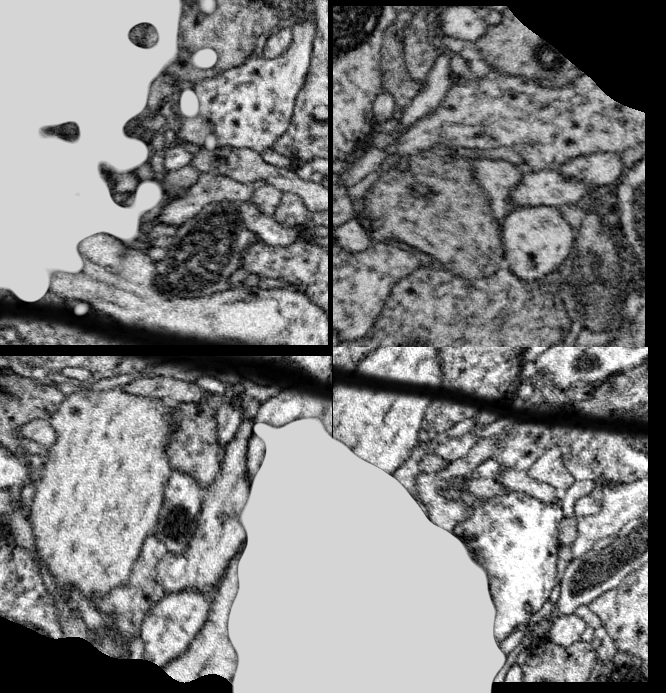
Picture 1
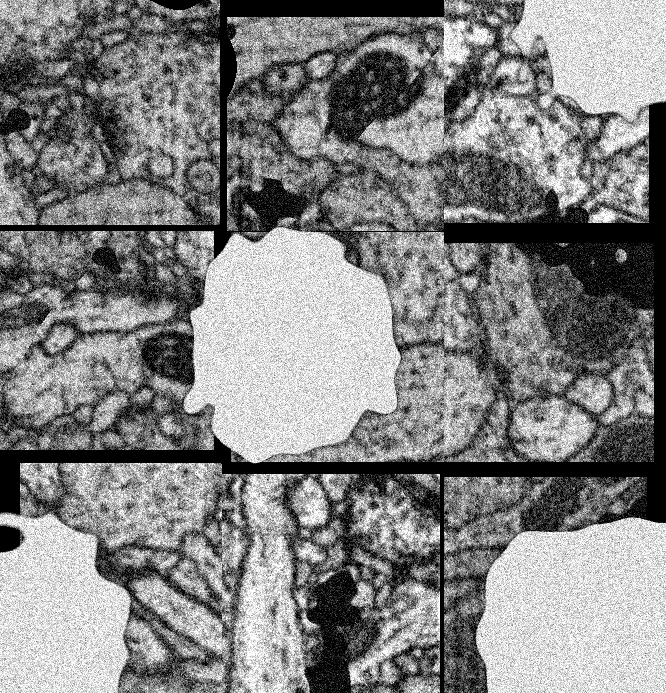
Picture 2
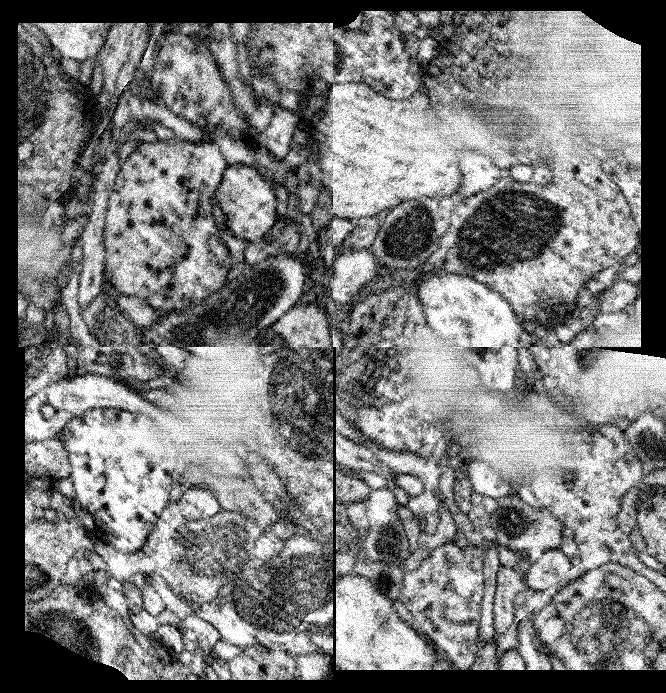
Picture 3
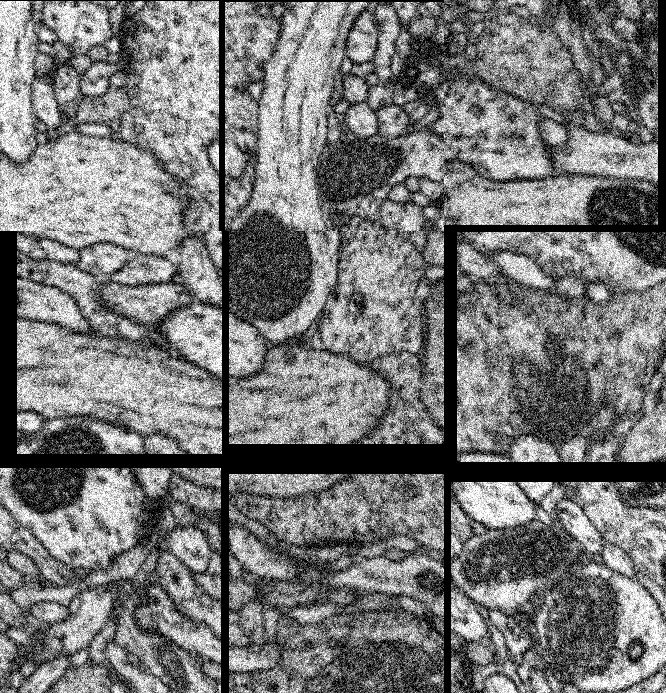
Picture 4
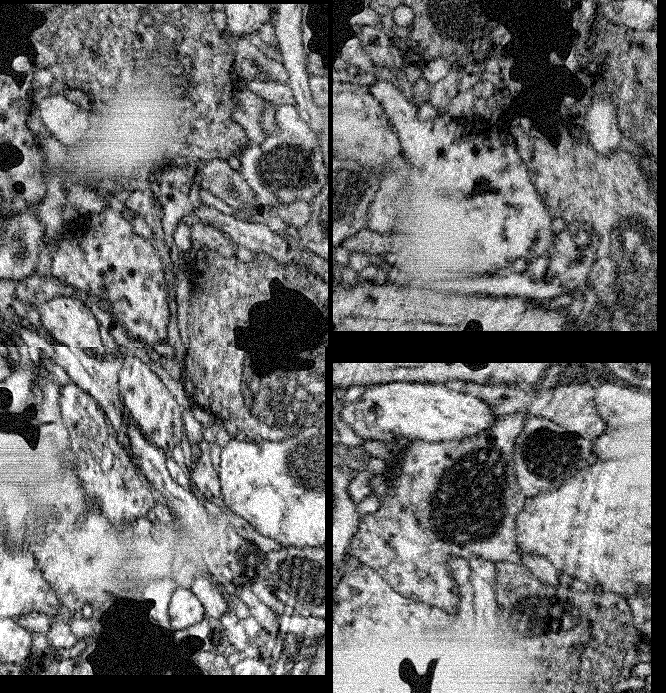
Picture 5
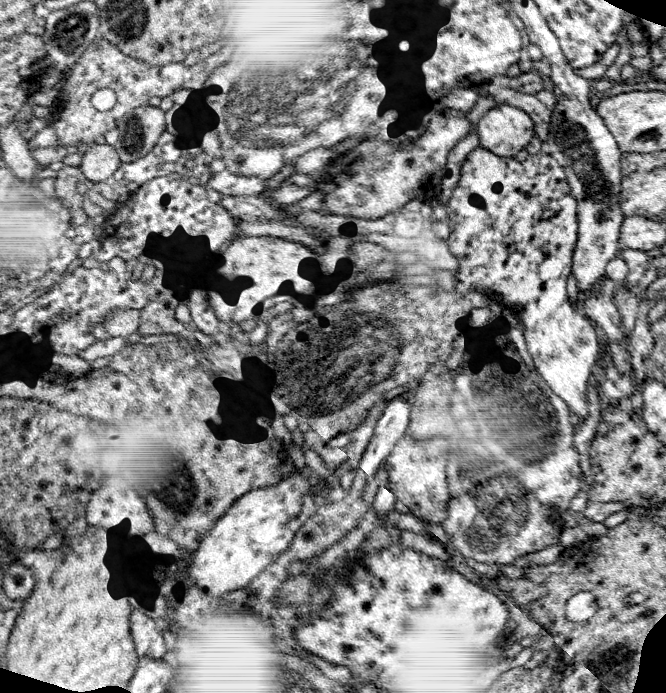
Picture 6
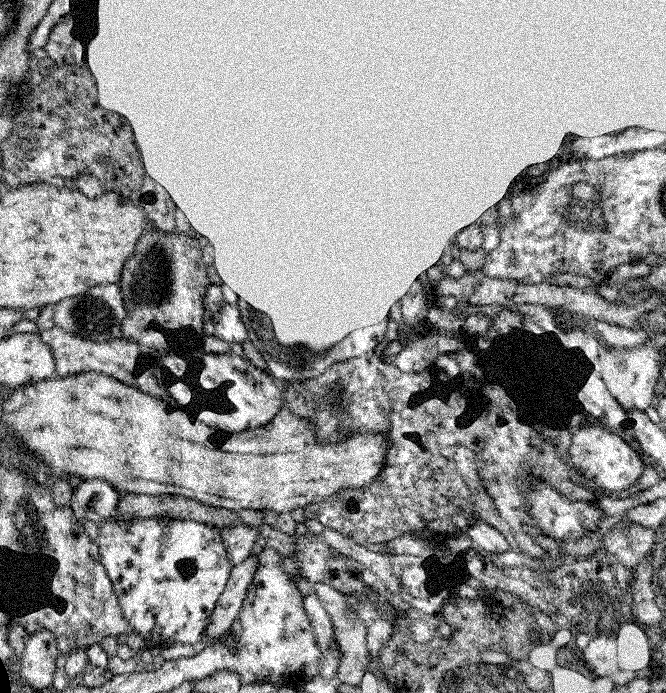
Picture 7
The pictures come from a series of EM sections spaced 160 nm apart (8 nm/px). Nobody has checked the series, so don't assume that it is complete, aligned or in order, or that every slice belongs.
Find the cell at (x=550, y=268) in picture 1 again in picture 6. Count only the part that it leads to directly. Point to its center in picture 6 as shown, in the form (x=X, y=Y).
(x=504, y=132)

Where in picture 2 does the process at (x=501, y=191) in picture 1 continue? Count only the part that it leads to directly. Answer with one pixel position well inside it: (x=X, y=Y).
(x=593, y=393)

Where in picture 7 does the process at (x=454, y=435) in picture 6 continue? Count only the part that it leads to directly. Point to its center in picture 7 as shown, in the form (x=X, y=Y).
(x=166, y=506)

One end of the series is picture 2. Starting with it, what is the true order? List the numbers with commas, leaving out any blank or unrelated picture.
2, 4, 1, 7, 5, 3, 6

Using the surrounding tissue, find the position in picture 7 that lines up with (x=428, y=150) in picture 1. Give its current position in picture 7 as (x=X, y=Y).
(x=602, y=336)

